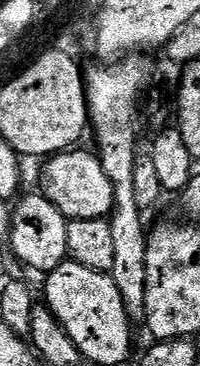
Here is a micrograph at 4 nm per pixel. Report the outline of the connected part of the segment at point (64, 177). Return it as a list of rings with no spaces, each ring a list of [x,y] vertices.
[[[80,147],[70,151],[54,154],[46,158],[43,174],[39,181],[43,184],[42,196],[62,211],[64,217],[77,219],[97,219],[107,217],[115,203],[115,192],[109,183],[109,175],[105,175],[105,167],[101,167],[98,156],[94,152],[86,153]]]

